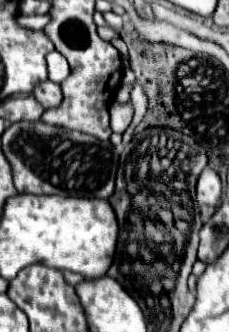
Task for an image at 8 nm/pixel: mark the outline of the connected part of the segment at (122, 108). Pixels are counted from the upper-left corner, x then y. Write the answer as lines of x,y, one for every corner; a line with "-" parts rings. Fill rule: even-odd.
113,102
109,112
111,112
111,128
113,128
113,132
123,134
127,130
127,126
131,124
131,118
133,118
131,102
125,102
125,104

